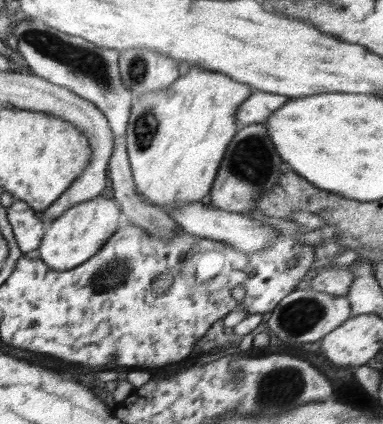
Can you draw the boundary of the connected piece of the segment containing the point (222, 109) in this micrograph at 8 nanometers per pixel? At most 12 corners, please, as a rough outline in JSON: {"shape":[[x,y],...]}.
{"shape":[[190,65],[134,99],[136,191],[167,214],[211,192],[255,91]]}

